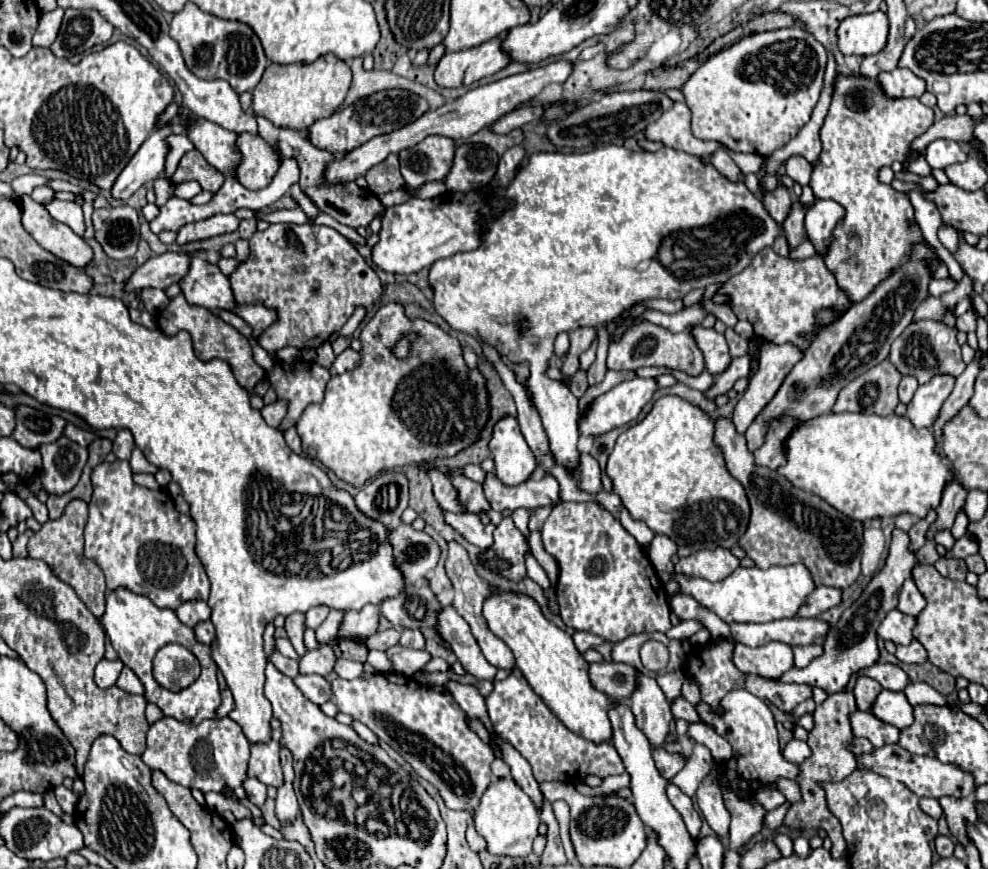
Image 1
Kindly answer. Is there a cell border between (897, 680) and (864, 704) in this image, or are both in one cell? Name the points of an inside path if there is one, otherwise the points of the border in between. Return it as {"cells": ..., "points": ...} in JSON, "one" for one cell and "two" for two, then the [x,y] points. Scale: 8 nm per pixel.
{"cells":"two","points":[[853,692],[856,680],[860,676],[873,678],[883,689]]}

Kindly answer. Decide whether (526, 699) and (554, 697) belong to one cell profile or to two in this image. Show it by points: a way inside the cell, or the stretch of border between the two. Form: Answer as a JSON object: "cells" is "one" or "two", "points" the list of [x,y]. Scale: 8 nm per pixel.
{"cells":"two","points":[[515,667],[522,672],[532,690],[540,696],[542,702],[550,709],[550,712],[555,714],[568,730],[589,740]]}

